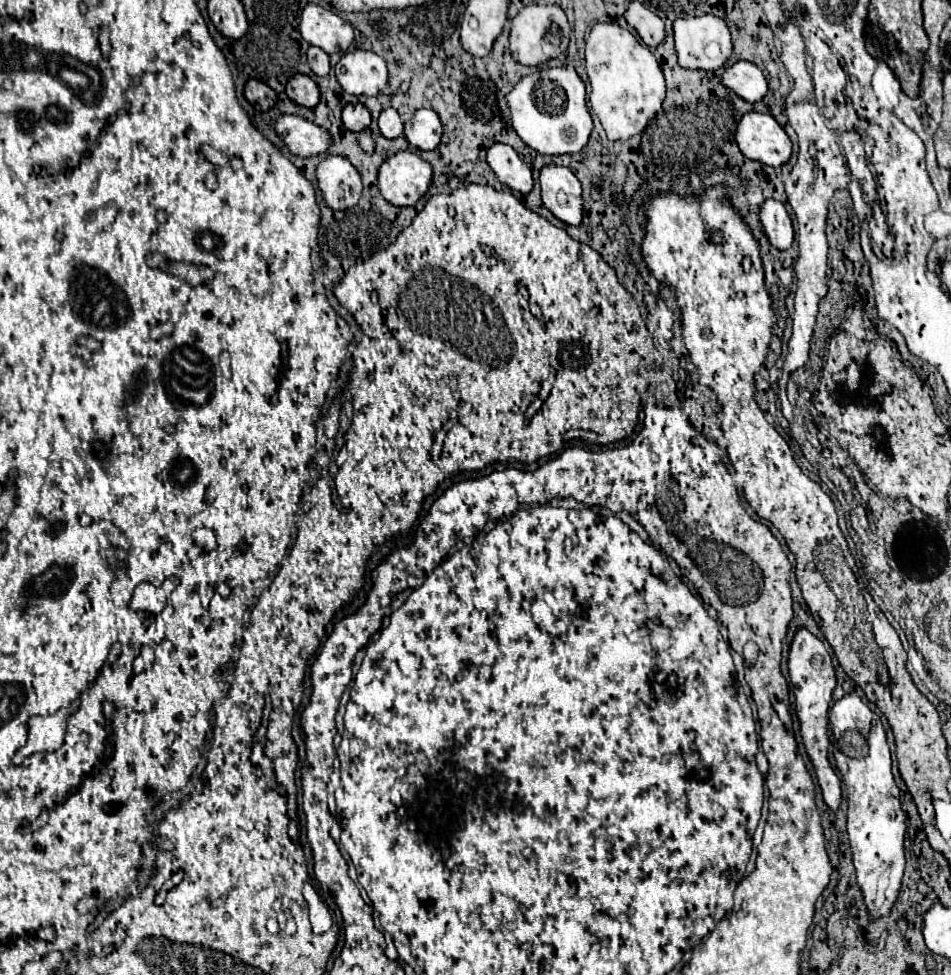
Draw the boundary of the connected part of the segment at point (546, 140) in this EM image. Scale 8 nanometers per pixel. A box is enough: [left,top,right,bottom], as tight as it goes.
[505,68,593,154]

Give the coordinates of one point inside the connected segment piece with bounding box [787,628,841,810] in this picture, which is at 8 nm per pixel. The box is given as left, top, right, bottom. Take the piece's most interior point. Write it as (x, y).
(811, 676)

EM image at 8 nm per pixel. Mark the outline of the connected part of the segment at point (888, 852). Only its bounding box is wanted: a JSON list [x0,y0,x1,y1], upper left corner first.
[829,692,907,918]

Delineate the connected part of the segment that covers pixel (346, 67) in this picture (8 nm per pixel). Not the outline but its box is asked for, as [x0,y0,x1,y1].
[335,50,387,96]

